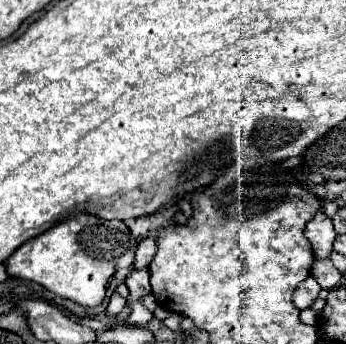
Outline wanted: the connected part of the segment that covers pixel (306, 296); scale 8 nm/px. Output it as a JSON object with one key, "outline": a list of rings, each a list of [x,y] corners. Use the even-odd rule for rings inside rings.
{"outline":[[[313,276],[307,278],[307,280],[303,280],[303,282],[299,284],[299,288],[295,290],[295,294],[293,294],[293,304],[295,304],[299,310],[309,308],[309,306],[317,300],[319,290],[321,290],[321,286],[317,284],[317,280],[315,280]]]}

